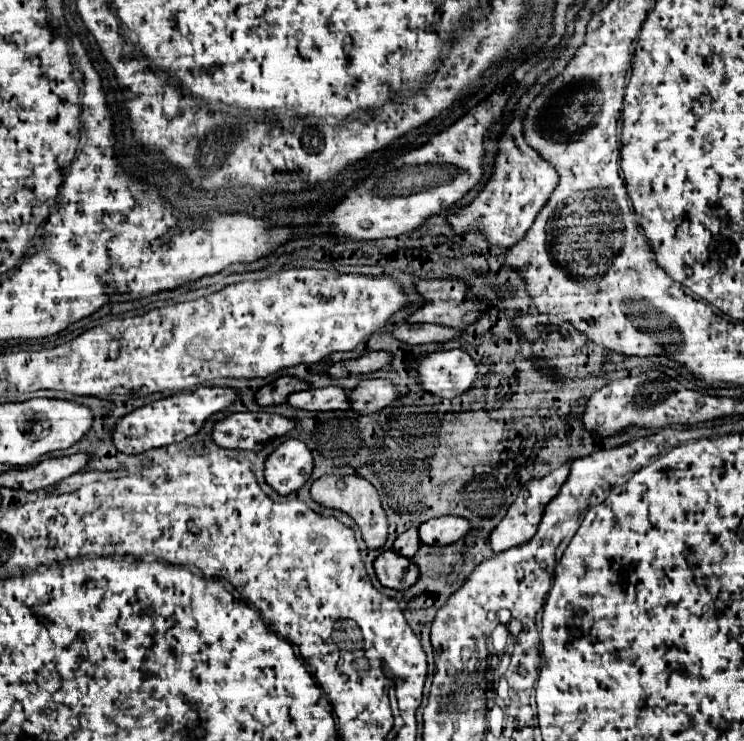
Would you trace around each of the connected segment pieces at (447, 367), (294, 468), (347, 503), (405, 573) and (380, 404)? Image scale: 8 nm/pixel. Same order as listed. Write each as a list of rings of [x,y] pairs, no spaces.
[[[445,350],[425,356],[417,364],[423,388],[441,398],[465,394],[477,378],[477,364],[465,350]]]
[[[295,438],[285,440],[267,458],[265,464],[265,480],[281,496],[299,490],[311,478],[311,472],[313,472],[313,456],[309,448]]]
[[[337,474],[321,476],[319,480],[315,480],[311,484],[311,496],[313,496],[315,502],[319,502],[323,506],[339,508],[345,514],[349,514],[355,520],[355,524],[359,526],[361,536],[363,536],[367,548],[379,550],[379,548],[385,546],[389,524],[387,524],[387,516],[385,516],[385,510],[381,506],[379,494],[377,494],[375,486],[369,480],[365,480],[361,476],[355,476],[355,474],[353,476],[337,476]]]
[[[385,550],[375,560],[375,574],[387,588],[407,590],[419,580],[419,566],[411,558],[401,558],[395,550]]]
[[[385,378],[361,380],[361,384],[351,390],[353,410],[361,414],[379,412],[399,398],[401,398],[399,386],[395,386],[391,380],[385,380]]]

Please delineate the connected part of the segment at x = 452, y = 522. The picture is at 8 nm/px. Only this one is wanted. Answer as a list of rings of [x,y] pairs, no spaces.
[[[459,516],[431,518],[419,526],[419,538],[423,544],[453,544],[461,540],[471,530],[471,522]]]

